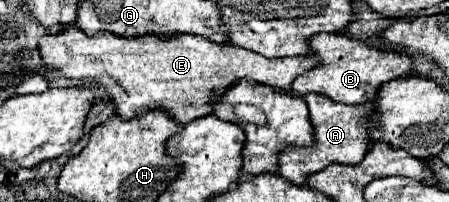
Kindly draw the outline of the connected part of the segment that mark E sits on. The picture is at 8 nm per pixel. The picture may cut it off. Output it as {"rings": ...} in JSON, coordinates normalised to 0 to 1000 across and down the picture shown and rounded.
{"rings":[[[165,119],[143,129],[129,168],[102,168],[85,228],[85,257],[98,297],[98,366],[129,366],[147,386],[200,396],[227,426],[241,455],[241,515],[258,545],[258,574],[272,594],[294,594],[321,574],[325,554],[370,554],[396,614],[419,614],[437,584],[463,574],[472,554],[472,495],[481,455],[494,465],[512,416],[561,386],[566,406],[597,416],[606,436],[641,446],[650,396],[682,347],[699,337],[708,297],[695,277],[650,277],[650,287],[592,287],[584,267],[566,267],[548,238],[508,228],[508,218],[477,218],[459,188],[441,188],[432,168],[388,168],[388,188],[343,188],[343,168],[325,168],[316,188],[272,188],[245,158],[192,178]]]}

